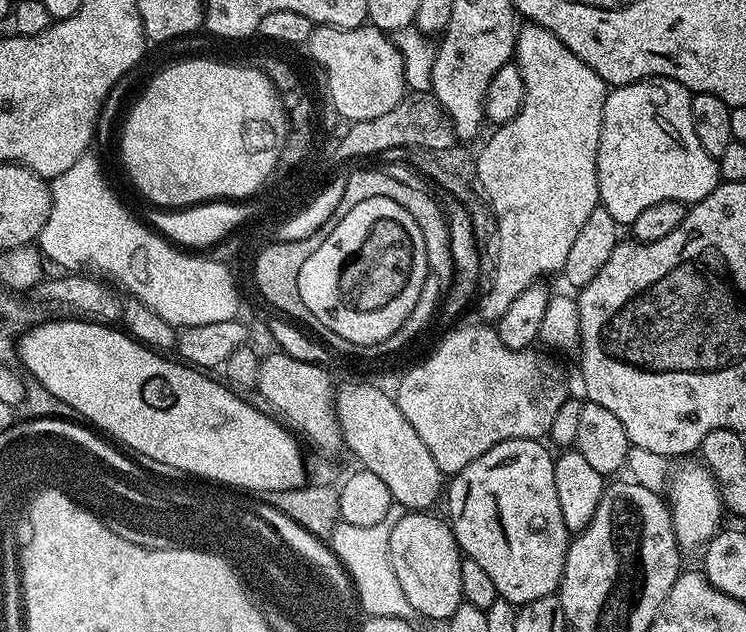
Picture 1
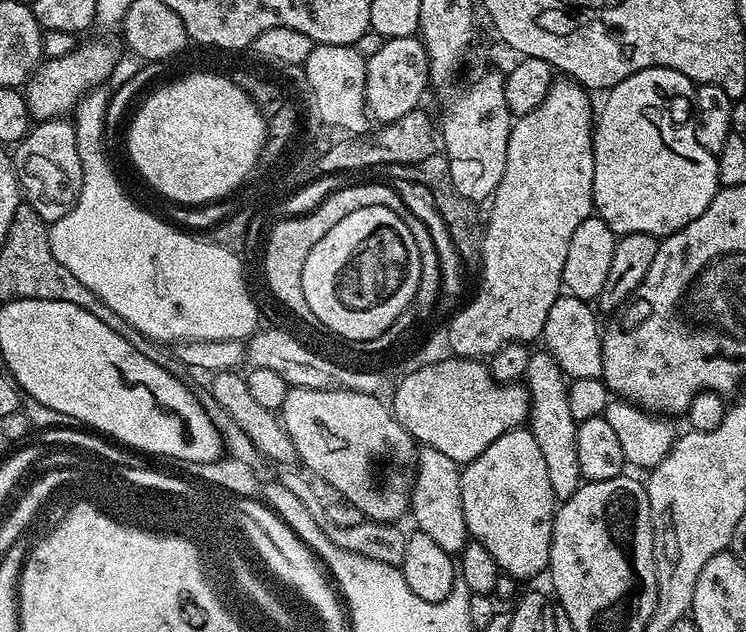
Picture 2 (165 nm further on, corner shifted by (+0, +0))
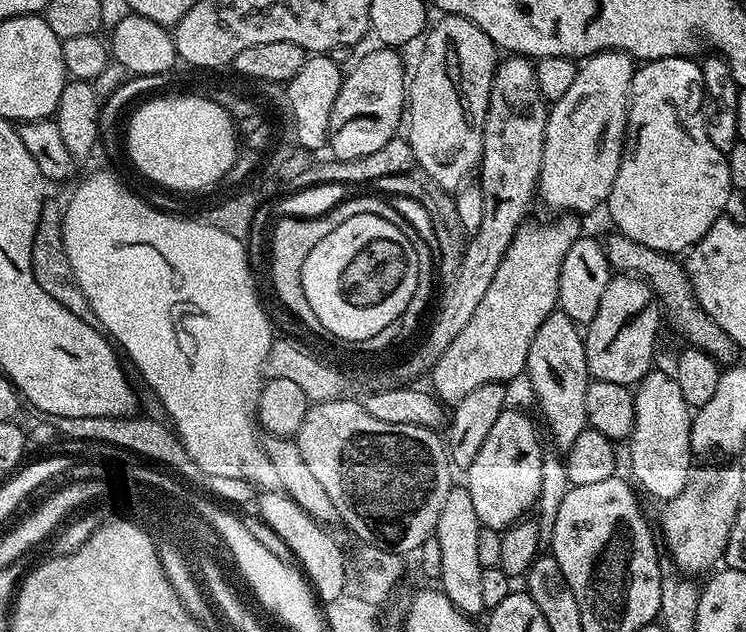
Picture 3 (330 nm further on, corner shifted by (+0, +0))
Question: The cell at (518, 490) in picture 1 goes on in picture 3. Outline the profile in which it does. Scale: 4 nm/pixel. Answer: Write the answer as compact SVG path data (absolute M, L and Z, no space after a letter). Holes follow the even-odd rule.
M505 410L498 414L498 422L494 422L490 434L486 434L486 442L482 442L478 458L474 458L466 470L470 502L474 502L474 514L478 514L483 527L509 528L537 507L544 454L545 449L540 448L535 426L522 413Z

